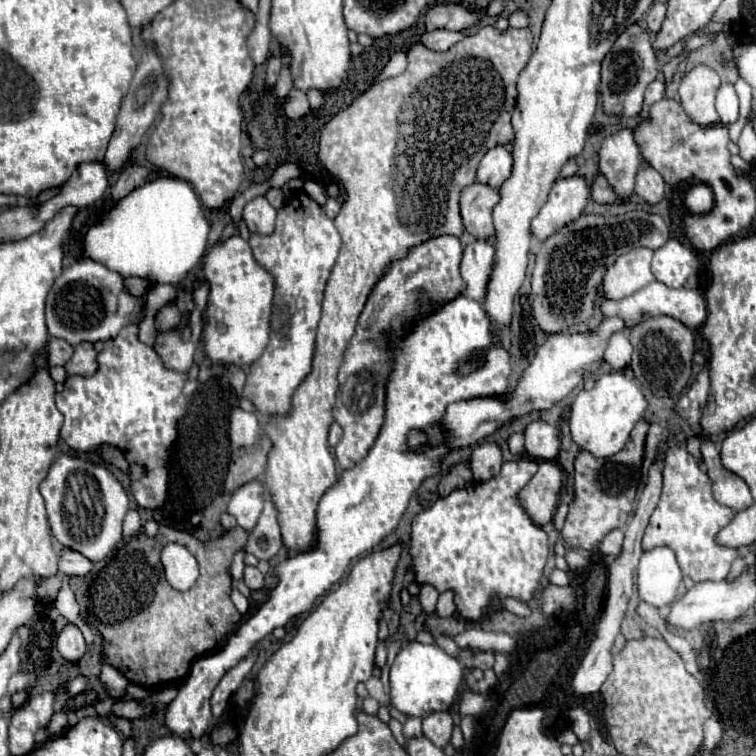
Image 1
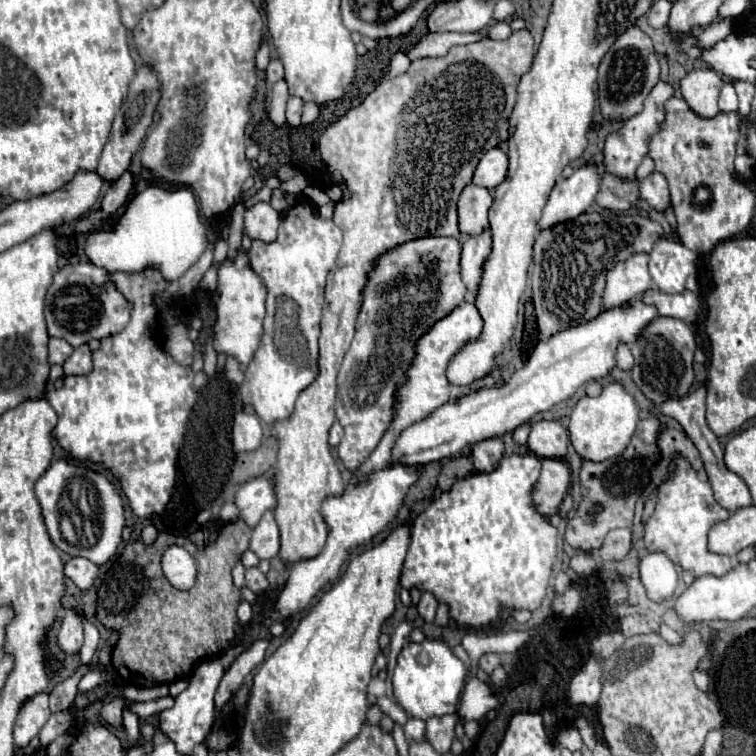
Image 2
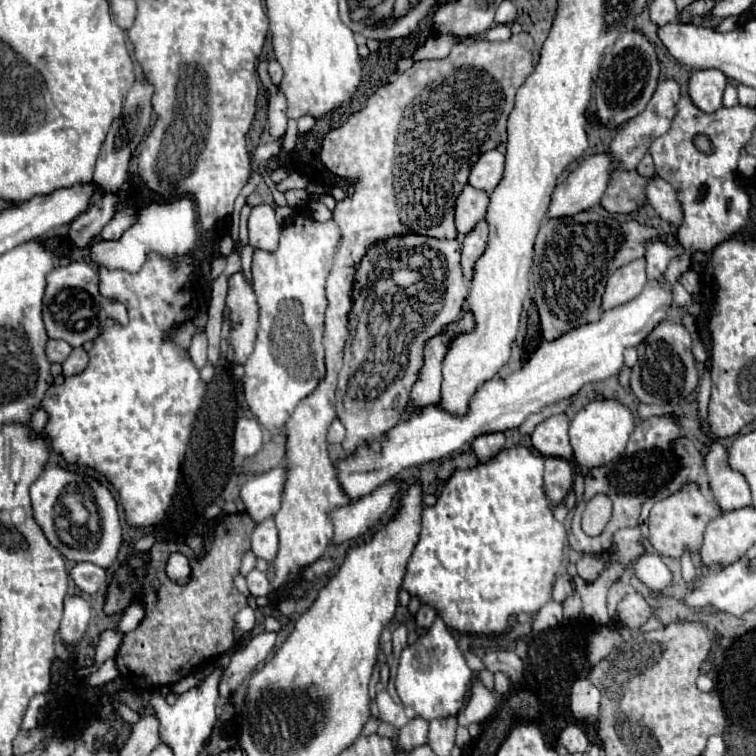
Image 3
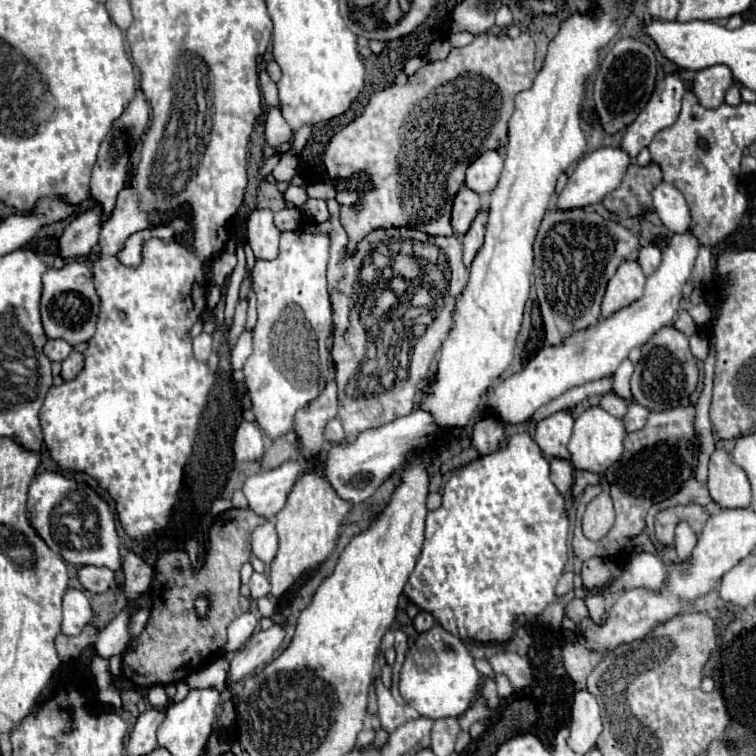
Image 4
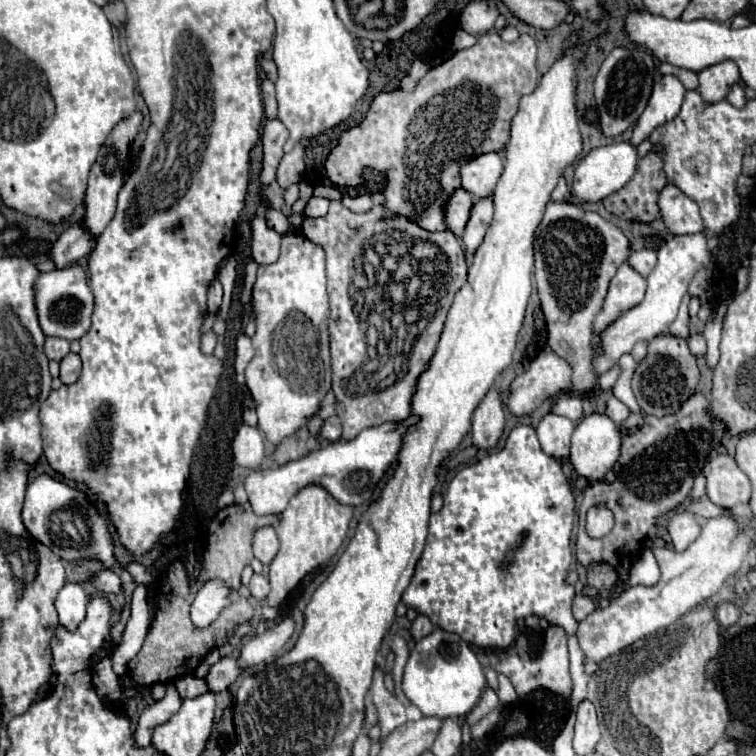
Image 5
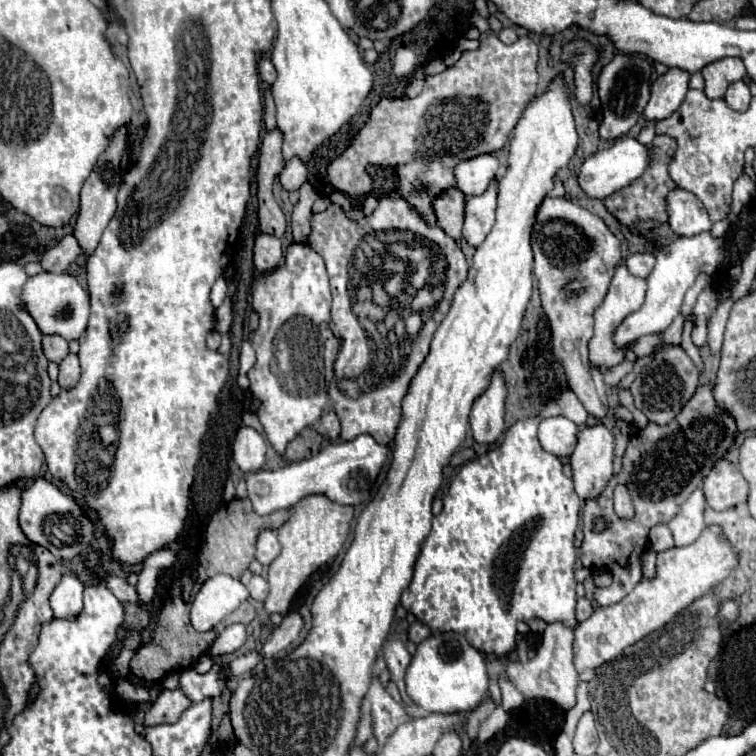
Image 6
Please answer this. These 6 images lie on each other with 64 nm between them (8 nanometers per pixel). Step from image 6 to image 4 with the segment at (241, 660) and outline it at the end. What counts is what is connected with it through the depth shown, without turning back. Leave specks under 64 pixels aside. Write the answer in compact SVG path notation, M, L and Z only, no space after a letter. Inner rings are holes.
M216 658L210 666L200 672L194 672L186 678L192 688L214 688L218 692L226 690L226 672L230 670L228 658Z

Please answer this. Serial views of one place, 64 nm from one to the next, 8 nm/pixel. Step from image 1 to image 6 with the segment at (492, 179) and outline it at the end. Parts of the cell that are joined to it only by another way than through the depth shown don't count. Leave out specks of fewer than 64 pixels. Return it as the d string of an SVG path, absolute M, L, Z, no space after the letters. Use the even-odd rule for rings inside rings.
M482 154L470 160L462 160L454 168L456 188L466 196L482 194L488 188L490 180L498 174L500 174L500 164L492 154Z

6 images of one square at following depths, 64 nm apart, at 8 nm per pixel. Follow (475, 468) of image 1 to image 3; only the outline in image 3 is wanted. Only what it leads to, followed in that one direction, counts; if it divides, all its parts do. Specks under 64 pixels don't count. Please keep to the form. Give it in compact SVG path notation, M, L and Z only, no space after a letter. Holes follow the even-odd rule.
M488 432L488 434L476 436L472 440L472 448L474 448L478 460L486 462L504 448L504 434L502 432Z

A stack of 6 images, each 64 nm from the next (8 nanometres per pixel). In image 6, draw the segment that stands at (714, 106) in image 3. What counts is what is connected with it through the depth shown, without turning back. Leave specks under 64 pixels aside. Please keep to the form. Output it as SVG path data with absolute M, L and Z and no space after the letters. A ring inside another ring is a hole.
M728 56L702 68L702 76L706 82L704 94L708 98L722 98L732 82L746 78L746 68L742 60L738 60L738 56Z

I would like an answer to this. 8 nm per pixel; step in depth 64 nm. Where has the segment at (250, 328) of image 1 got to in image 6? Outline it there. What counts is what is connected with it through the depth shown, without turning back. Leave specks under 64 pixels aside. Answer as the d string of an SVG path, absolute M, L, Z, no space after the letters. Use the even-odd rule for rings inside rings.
M244 340L242 348L240 348L240 378L244 378L248 374L248 370L254 366L254 362L256 362L254 348L248 340Z

